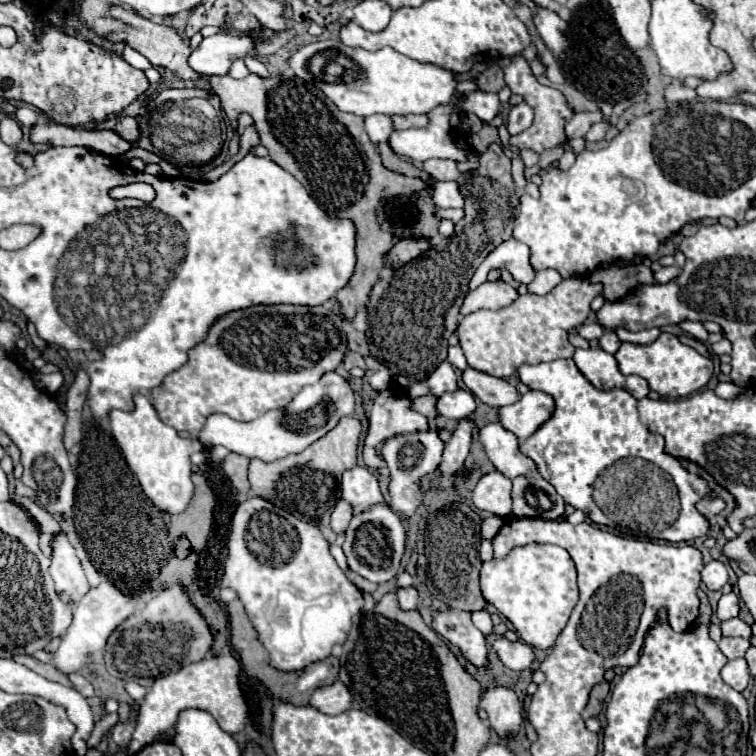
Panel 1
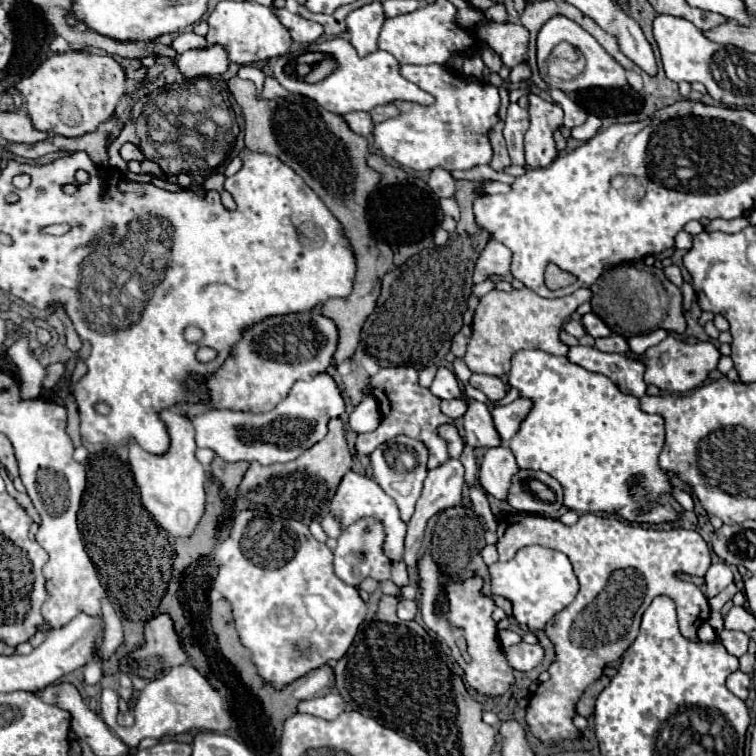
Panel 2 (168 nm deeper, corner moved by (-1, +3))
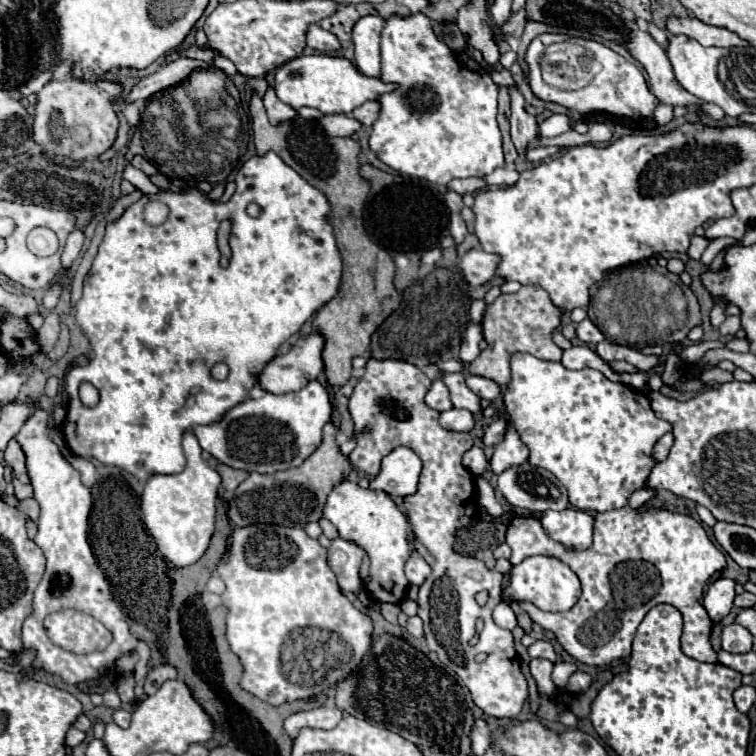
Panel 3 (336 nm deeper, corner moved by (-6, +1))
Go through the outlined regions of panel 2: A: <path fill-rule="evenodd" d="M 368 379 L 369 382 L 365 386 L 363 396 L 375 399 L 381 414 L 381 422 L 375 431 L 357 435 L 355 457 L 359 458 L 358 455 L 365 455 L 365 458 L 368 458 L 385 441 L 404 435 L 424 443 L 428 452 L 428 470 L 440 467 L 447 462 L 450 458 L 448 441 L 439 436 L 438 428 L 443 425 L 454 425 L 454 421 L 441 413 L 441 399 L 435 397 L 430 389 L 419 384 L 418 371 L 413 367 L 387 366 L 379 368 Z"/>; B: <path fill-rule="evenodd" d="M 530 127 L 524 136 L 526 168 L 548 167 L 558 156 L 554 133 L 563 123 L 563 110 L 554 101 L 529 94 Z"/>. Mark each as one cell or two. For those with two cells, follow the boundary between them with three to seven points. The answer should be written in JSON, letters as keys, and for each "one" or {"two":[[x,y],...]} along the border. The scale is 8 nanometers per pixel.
{"A":"one","B":"one"}

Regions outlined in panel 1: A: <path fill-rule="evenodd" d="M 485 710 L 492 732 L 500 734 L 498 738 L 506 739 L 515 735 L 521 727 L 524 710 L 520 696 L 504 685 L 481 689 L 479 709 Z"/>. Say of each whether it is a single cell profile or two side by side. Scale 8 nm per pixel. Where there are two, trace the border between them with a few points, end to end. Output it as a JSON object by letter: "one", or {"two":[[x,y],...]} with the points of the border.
{"A":"one"}

